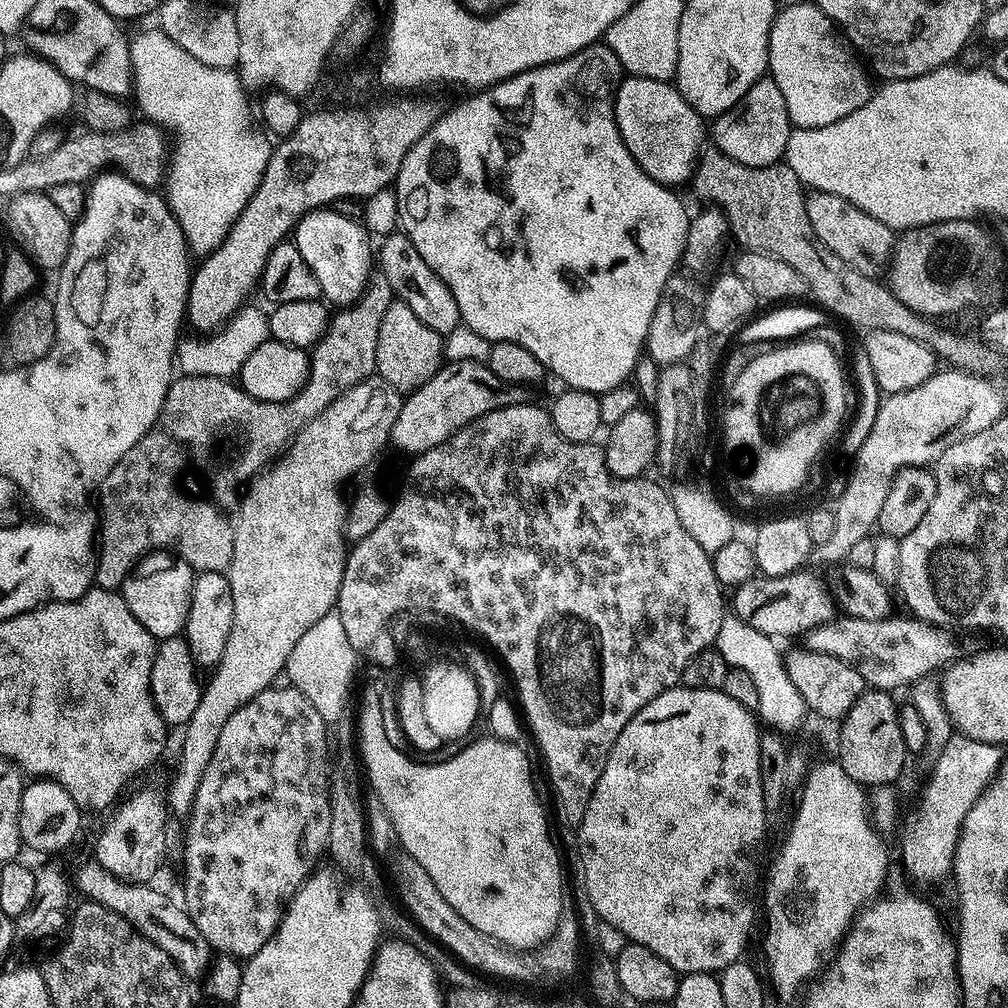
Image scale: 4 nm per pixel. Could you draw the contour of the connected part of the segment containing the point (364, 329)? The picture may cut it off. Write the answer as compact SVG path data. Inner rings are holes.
M376 278L369 283L357 303L337 311L340 313L331 317L327 332L315 348L311 349L308 383L295 398L285 400L283 404L254 400L228 378L177 375L168 387L155 426L138 442L134 442L130 450L126 450L118 466L110 470L110 474L101 484L102 506L100 505L95 587L117 591L139 560L149 552L157 550L172 549L197 573L227 571L233 560L235 529L231 521L227 521L210 503L189 496L183 481L188 467L193 464L202 475L209 475L204 484L212 497L218 500L230 499L240 485L243 487L245 482L251 481L265 465L275 460L288 447L292 437L298 435L314 418L318 418L318 414L322 414L322 410L326 410L330 402L334 402L346 390L376 372L378 326L382 326L382 314L386 314L386 306L390 306L393 299L392 287L382 278ZM220 435L237 436L240 439L240 445L232 452L232 460L226 461L221 468L216 465L216 443L219 442Z

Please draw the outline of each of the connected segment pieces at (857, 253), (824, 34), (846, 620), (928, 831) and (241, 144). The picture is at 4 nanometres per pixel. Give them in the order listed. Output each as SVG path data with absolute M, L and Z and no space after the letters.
M809 191L804 197L806 202L806 218L810 218L810 226L814 226L814 234L824 245L842 262L846 262L852 268L857 268L862 274L875 277L876 267L883 265L891 255L894 243L894 230L878 218L858 210L846 198L835 196L829 192Z
M797 2L777 11L768 39L768 72L782 90L786 110L798 128L830 126L830 122L854 114L858 106L866 106L874 91L865 65L815 2Z
M893 614L887 620L867 620L841 615L807 633L806 646L815 652L830 654L858 670L868 688L904 688L930 675L935 668L943 669L958 656L951 631L904 616Z
M954 734L931 765L932 777L924 788L916 821L904 840L904 864L916 880L940 880L952 871L952 859L960 837L960 827L977 797L996 775L1002 759L999 744L978 742L969 736Z
M159 30L140 32L136 37L133 35L128 49L132 63L134 97L136 96L144 111L143 119L170 134L170 155L166 160L163 195L178 226L184 232L184 240L189 249L195 255L197 252L197 257L203 258L223 243L232 225L250 202L256 187L262 182L262 176L272 157L273 145L268 144L269 137L261 131L258 124L256 129L256 124L252 121L252 112L248 109L249 93L240 81L239 71L215 68L206 66L206 62L198 62L194 54L186 54L186 50L182 50L182 46L174 42L174 38Z

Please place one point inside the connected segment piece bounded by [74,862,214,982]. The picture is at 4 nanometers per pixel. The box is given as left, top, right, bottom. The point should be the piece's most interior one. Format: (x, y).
(153, 913)

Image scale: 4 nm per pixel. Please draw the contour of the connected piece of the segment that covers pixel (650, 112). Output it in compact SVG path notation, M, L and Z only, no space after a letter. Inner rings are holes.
M625 75L616 91L616 125L626 150L630 150L634 162L642 166L647 176L665 186L693 179L706 144L706 124L682 98L675 83Z

